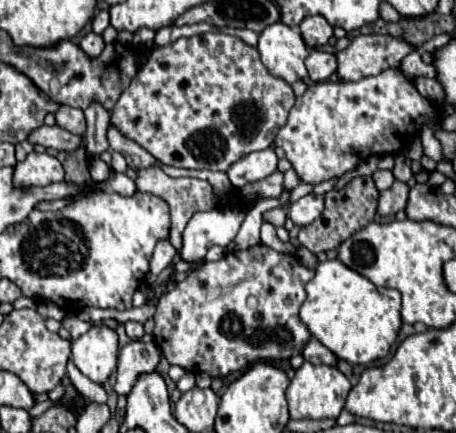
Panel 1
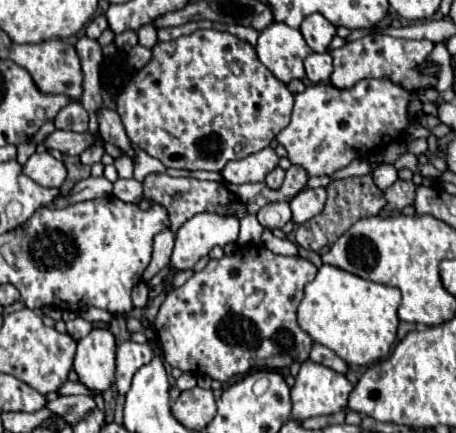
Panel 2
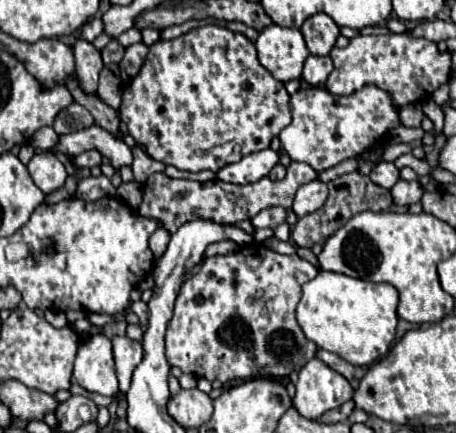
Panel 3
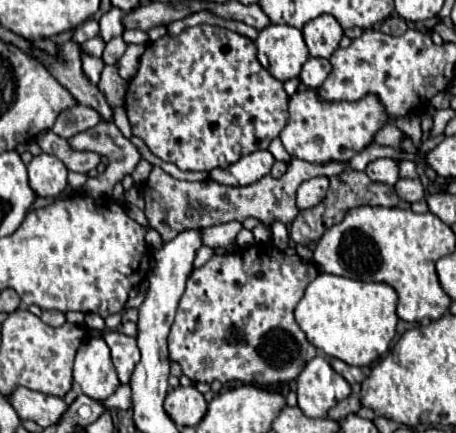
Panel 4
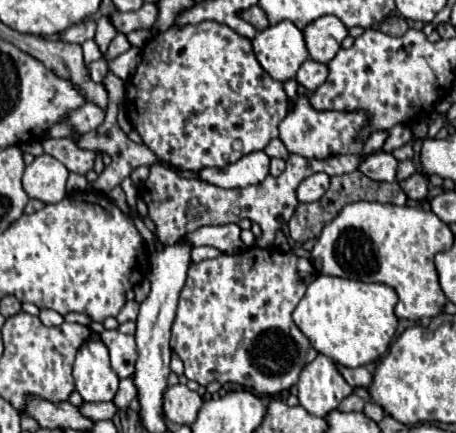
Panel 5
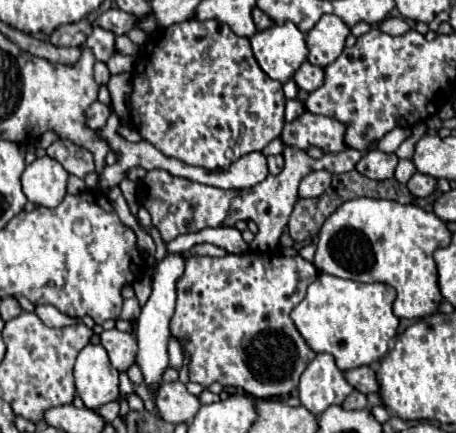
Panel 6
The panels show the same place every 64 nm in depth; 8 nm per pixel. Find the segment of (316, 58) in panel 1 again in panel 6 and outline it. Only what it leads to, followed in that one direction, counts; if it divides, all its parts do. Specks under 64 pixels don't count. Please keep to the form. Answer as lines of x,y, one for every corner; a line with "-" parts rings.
304,62
296,74
294,74
294,82
300,90
306,90
306,92
314,92
316,88
322,86
324,82
324,70
310,64
310,62

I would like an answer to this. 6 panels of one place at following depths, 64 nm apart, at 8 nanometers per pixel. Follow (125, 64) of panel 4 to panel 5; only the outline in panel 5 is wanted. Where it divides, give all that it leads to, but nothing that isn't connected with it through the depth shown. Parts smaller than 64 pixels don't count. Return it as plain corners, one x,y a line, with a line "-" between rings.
130,48
128,52
108,60
108,68
112,74
116,74
118,78
122,80
128,80
134,72
136,72
136,66
140,62
140,48

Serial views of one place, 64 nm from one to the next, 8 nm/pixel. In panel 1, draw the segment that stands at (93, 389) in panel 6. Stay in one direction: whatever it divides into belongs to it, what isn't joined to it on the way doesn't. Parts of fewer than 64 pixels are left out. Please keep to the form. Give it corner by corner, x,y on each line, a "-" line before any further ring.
92,326
72,342
72,362
96,384
104,384
116,370
118,336
108,326

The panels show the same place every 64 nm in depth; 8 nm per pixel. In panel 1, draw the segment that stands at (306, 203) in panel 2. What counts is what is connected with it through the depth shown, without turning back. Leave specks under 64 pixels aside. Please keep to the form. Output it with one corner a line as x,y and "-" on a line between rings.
306,194
304,198
296,200
290,206
290,220
296,226
306,226
310,222
314,222
320,212
324,210
324,196
316,196
316,194

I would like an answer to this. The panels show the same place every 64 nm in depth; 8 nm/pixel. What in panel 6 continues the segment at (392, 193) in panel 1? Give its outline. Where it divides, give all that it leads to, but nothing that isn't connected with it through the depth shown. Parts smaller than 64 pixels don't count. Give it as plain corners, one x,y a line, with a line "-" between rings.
416,172
406,186
410,188
410,192
416,198
426,198
426,196
430,196
436,190
436,178
434,176
424,176
424,174

